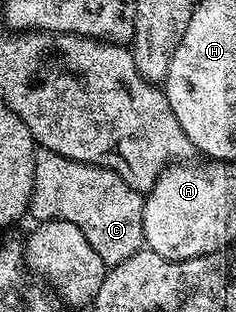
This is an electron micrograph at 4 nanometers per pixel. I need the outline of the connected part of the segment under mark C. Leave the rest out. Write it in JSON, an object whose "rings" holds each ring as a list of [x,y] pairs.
{"rings":[[[39,149],[34,156],[34,187],[30,196],[29,217],[38,222],[64,220],[68,224],[76,224],[84,232],[84,240],[92,244],[96,256],[106,262],[107,267],[128,260],[140,249],[143,249],[146,237],[142,227],[143,191],[132,188],[116,176],[107,166],[93,166],[76,160],[68,160],[51,150]]]}

